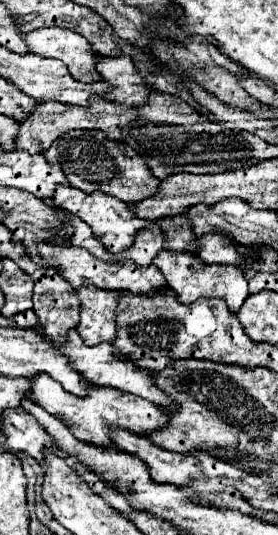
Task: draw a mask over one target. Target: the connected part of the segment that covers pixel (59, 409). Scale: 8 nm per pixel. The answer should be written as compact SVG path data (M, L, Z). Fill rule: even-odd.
M34 376L32 378L32 400L38 406L42 406L48 414L60 416L58 420L62 420L80 442L100 446L100 448L114 446L114 442L110 438L110 428L128 430L138 436L150 436L152 432L162 430L168 422L168 414L164 410L156 408L154 404L148 404L148 400L140 400L138 396L116 392L114 388L92 386L90 396L78 398L78 396L72 396L70 392L64 392L64 388L50 376Z

